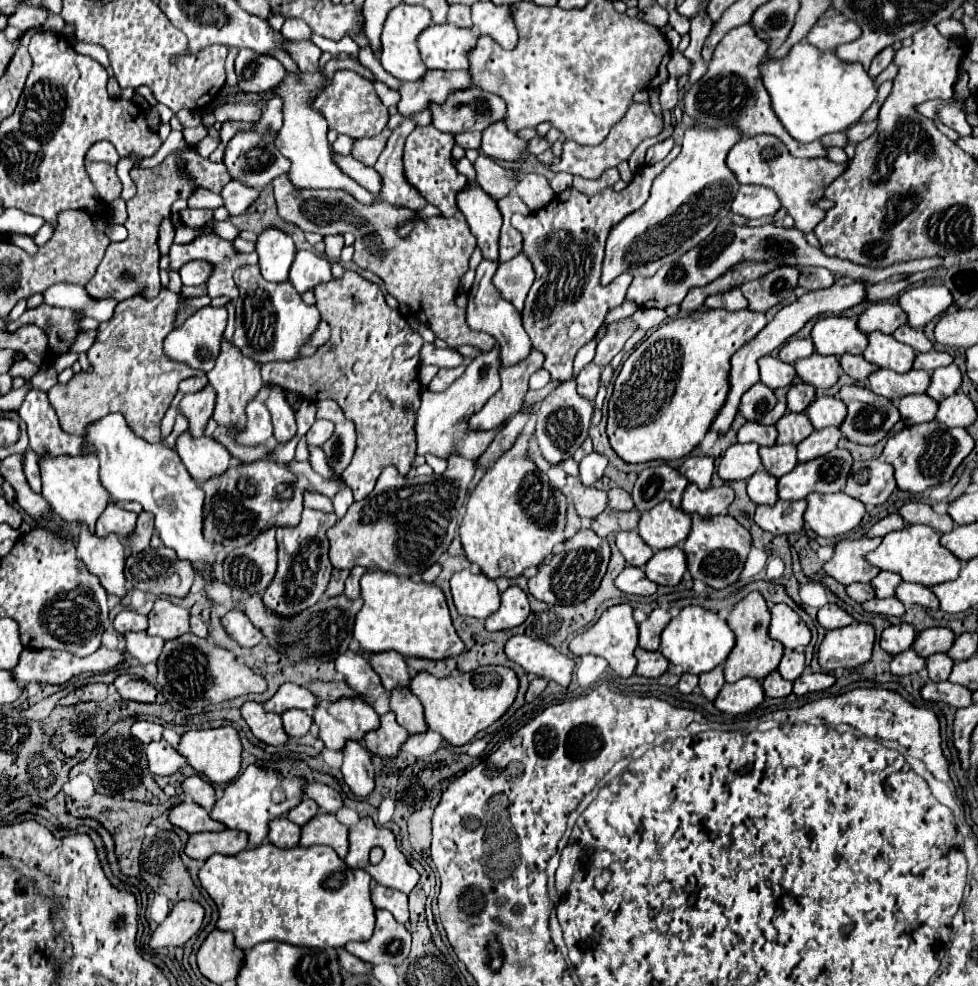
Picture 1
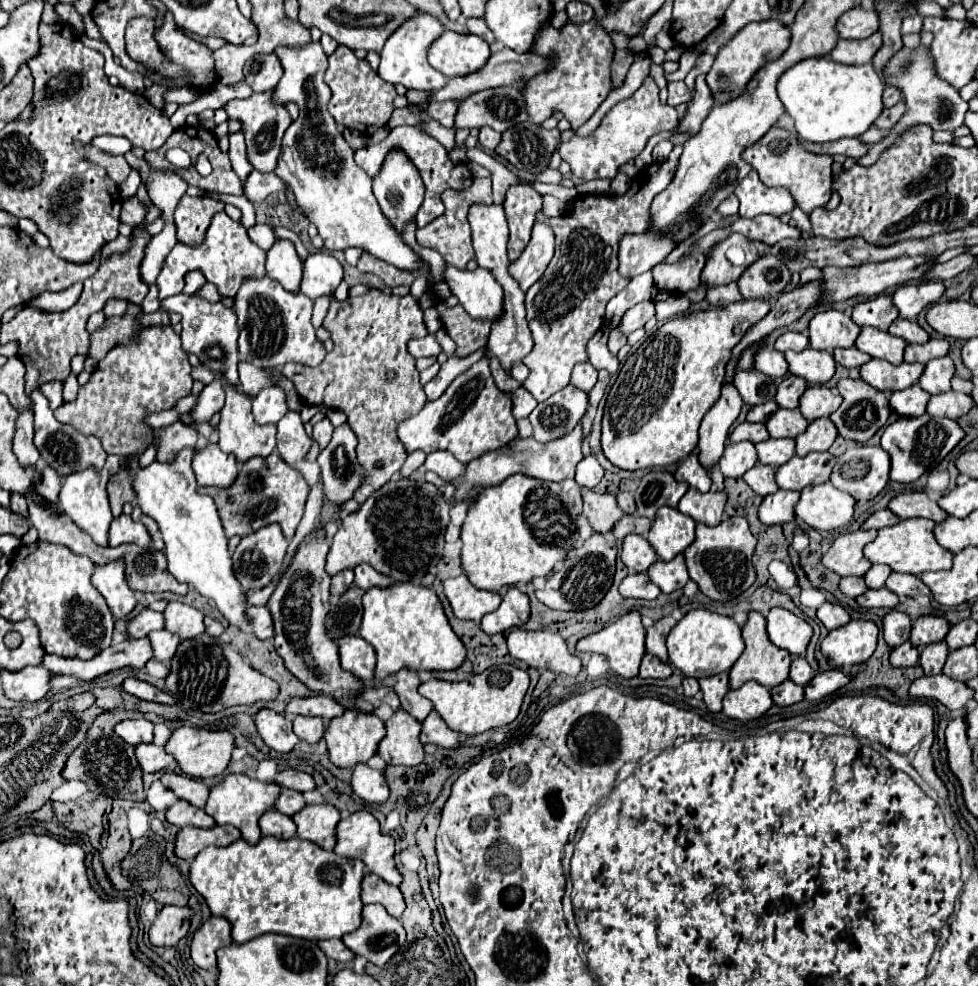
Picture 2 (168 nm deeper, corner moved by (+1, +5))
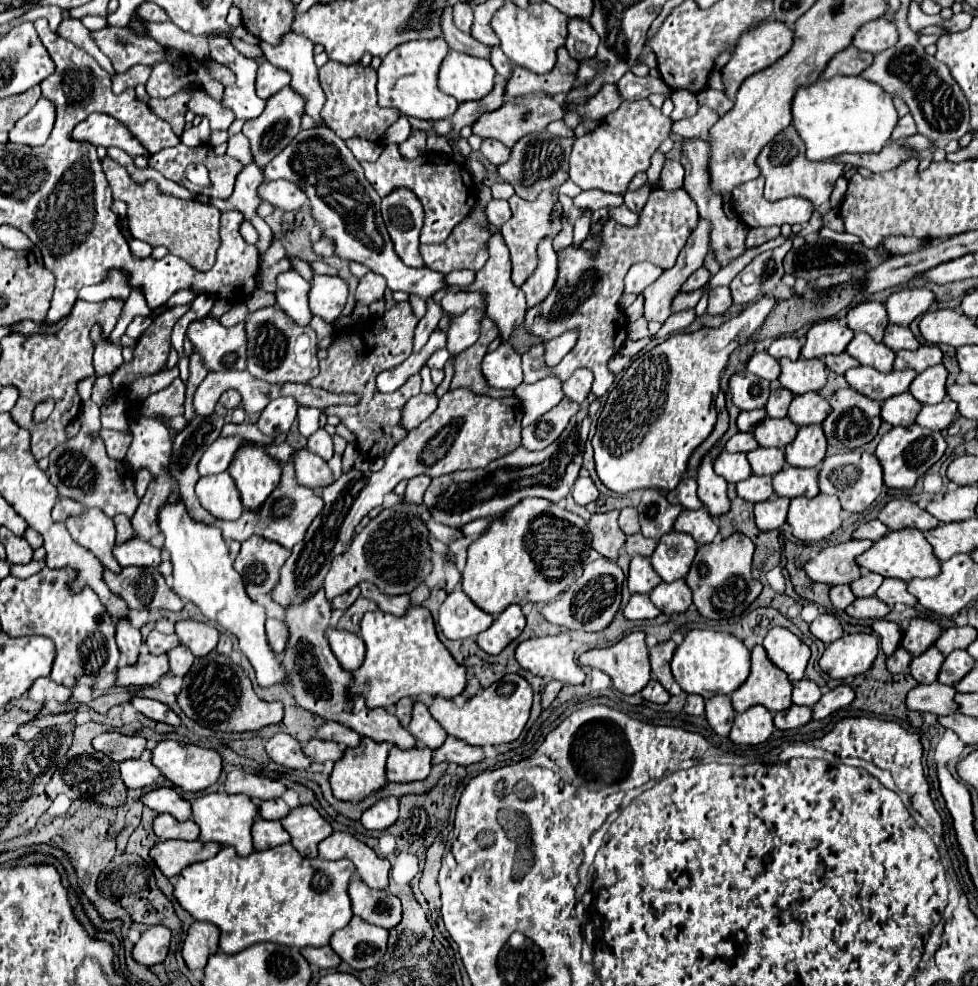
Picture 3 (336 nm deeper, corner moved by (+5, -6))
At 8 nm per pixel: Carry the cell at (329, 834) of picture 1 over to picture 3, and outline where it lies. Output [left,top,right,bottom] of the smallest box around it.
[281,804,333,858]

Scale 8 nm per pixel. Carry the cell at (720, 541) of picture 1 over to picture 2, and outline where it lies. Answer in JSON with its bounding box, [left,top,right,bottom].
[685,517,757,601]

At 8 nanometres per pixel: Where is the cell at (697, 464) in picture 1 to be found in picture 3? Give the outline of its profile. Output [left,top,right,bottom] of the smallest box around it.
[677,478,703,510]

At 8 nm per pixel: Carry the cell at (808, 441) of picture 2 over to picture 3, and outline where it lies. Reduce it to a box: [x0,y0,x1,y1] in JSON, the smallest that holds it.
[785,424,827,466]

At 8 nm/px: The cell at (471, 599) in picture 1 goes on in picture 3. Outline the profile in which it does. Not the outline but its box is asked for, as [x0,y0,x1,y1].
[439,588,493,640]

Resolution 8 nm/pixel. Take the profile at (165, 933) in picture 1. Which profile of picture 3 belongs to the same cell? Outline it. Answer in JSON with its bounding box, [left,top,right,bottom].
[133,926,171,966]

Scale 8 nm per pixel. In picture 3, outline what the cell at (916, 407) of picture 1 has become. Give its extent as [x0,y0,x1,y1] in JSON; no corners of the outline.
[881,392,921,426]

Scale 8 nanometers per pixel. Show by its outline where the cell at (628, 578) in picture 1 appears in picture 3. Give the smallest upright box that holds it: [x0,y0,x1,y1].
[623,594,661,620]

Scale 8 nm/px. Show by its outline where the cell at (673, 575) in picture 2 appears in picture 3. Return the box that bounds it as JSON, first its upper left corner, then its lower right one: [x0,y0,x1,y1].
[649,580,691,616]

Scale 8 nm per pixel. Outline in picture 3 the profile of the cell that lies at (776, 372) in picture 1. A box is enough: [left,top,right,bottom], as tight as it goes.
[747,352,781,380]

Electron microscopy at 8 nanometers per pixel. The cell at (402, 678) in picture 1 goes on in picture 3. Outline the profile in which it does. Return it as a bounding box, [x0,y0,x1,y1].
[409,702,447,750]

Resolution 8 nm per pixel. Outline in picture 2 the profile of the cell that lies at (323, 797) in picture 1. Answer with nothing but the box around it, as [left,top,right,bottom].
[275,769,317,791]

